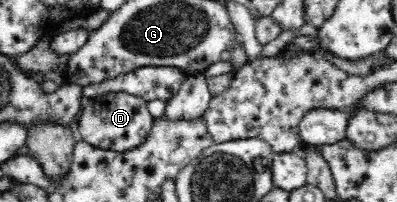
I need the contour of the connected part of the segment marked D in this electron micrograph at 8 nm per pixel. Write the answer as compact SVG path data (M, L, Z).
M106 92L85 100L77 119L79 134L84 142L96 148L125 152L141 148L149 140L153 116L144 98L126 92Z

